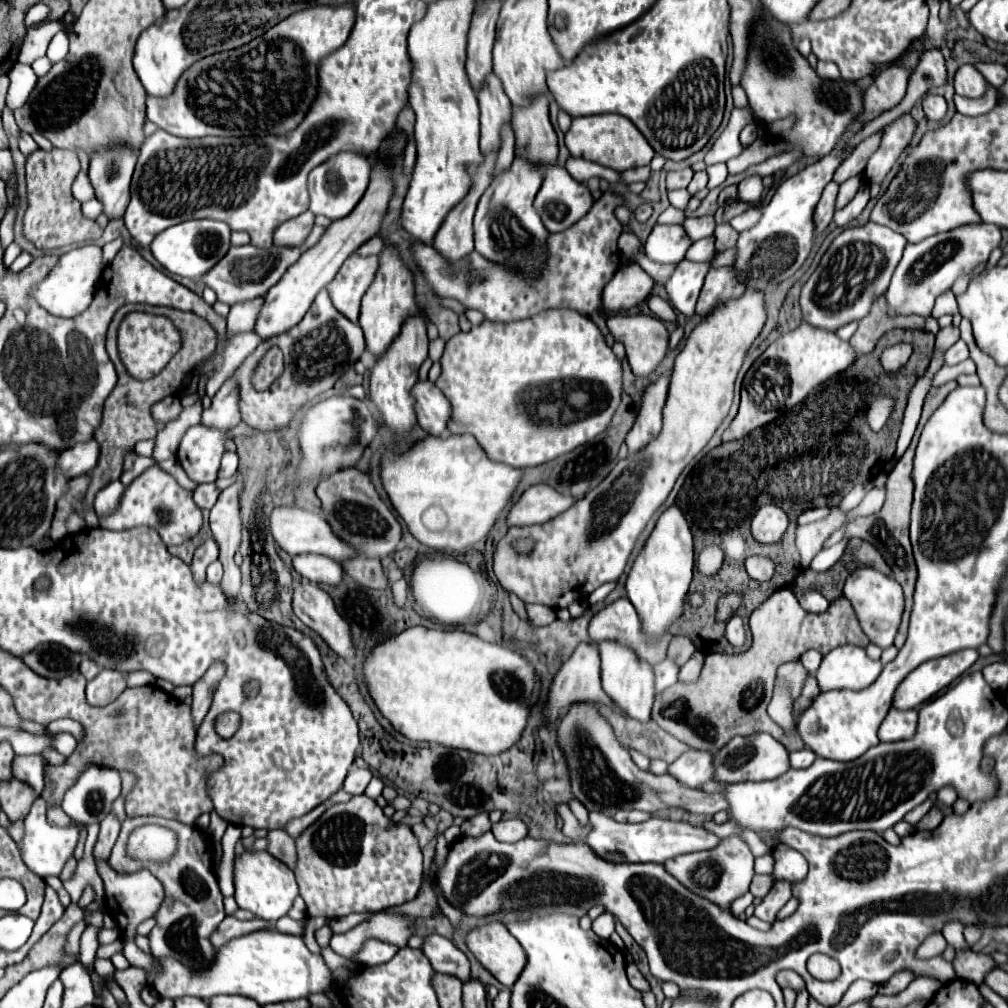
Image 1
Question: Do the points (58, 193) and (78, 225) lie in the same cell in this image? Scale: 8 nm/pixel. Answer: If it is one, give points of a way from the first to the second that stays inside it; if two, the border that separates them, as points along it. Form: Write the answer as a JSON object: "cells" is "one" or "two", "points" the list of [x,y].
{"cells":"one","points":[[66,210]]}

